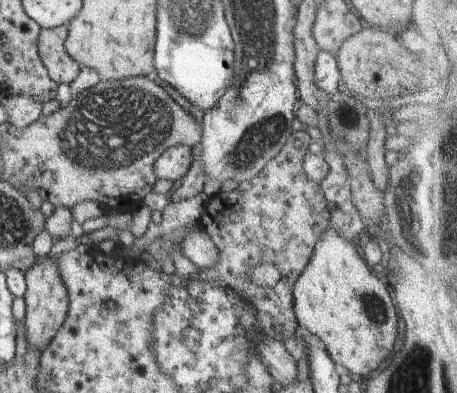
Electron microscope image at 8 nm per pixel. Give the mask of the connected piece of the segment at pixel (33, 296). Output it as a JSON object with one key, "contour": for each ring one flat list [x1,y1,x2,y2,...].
{"contour":[[56,256,40,258,25,272,26,291,23,296,26,302,27,340,30,347,43,350,65,322,69,310,69,293,62,281]]}

